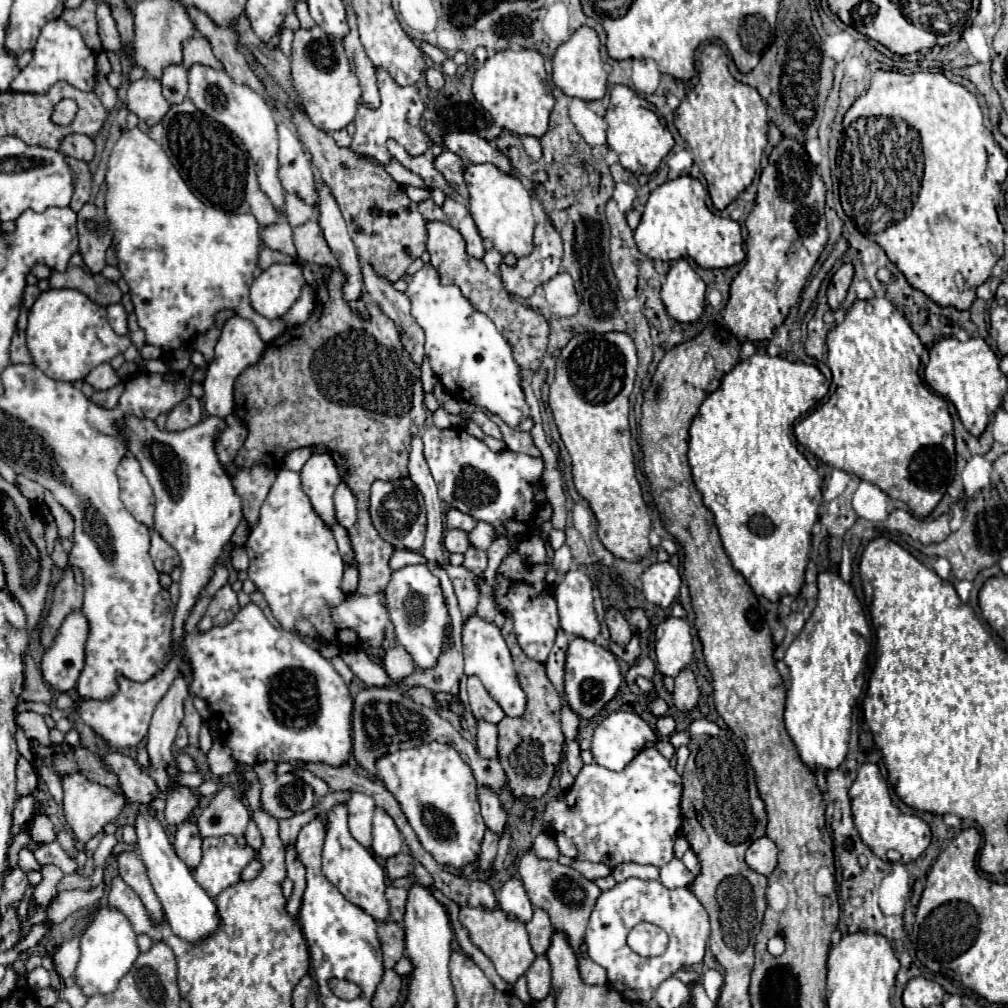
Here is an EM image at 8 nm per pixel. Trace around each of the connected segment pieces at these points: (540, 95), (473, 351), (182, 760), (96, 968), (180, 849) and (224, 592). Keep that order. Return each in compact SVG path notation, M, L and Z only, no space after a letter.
M500 50L490 56L474 74L474 96L490 112L494 122L520 136L540 138L548 128L548 116L554 106L554 96L546 84L546 70L540 52L536 50Z
M430 264L414 274L406 296L412 302L412 316L426 334L430 366L452 398L480 404L516 428L530 410L520 388L518 364L512 358L508 342L500 336L492 320L486 314L476 312L456 286L442 286Z
M180 754L180 756L176 758L176 766L178 766L182 772L196 772L196 770L198 770L196 760L194 760L192 756L188 756L188 754Z
M98 908L92 912L80 934L80 952L82 954L74 970L74 980L86 998L114 992L118 982L126 976L140 954L136 946L136 932L132 930L130 920L116 908Z
M186 820L176 830L174 848L178 856L188 864L188 868L196 868L202 858L202 838L194 820Z
M230 584L222 586L222 588L214 594L214 598L212 598L212 602L210 602L204 618L202 618L200 624L198 624L198 630L210 630L210 628L214 626L214 624L212 624L212 618L214 618L220 610L224 610L228 618L232 618L232 616L240 610L238 600L236 600L236 592L232 590Z

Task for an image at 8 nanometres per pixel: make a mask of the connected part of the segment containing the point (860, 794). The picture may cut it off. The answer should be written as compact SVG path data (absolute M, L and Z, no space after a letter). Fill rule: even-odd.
M862 764L858 770L858 778L854 780L850 792L848 792L850 800L852 800L852 816L854 816L854 826L860 832L864 844L870 846L870 850L886 860L886 852L890 848L898 850L902 854L902 862L910 862L916 860L930 844L930 828L924 820L920 820L918 816L906 816L902 814L890 800L888 794L888 784L884 780L884 776L880 774L876 764Z

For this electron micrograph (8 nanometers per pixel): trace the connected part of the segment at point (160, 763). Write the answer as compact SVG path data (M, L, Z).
M178 678L168 694L160 700L160 704L154 710L148 738L146 738L146 750L150 756L150 766L144 768L148 776L156 782L158 790L164 790L170 782L168 776L168 766L174 762L172 746L176 738L176 730L184 718L184 708L182 702L188 696L188 678Z

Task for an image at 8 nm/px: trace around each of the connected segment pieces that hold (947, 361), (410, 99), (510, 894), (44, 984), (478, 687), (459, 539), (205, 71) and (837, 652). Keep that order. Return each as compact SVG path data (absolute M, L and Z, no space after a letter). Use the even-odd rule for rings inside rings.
M946 336L930 348L924 380L956 406L964 428L974 436L984 432L988 416L1000 408L1002 394L1006 392L1006 374L1002 374L998 362L998 356L990 350L984 338L968 338L966 342L960 342L954 336Z
M376 68L376 78L378 78L378 90L380 90L380 106L378 108L368 108L368 104L360 102L358 112L354 118L354 140L352 140L352 150L376 158L380 164L386 164L390 160L390 154L386 150L386 140L394 138L398 144L402 144L410 154L418 156L428 150L426 144L426 134L422 132L420 120L424 114L424 102L420 100L420 94L416 86L398 86L384 68Z
M512 876L502 886L498 902L510 918L520 918L522 922L528 922L532 918L532 904L530 904L528 894L524 892L524 884L518 876Z
M34 968L28 972L28 986L34 988L50 988L50 973L44 968Z
M468 676L468 704L476 720L498 724L506 716L498 706L498 702L492 700L488 690L482 686L482 682L476 676Z
M448 530L446 536L444 536L444 546L448 552L466 552L470 548L470 542L468 542L468 532L464 530Z
M194 64L188 70L188 84L190 84L188 98L194 102L194 106L198 110L202 110L206 116L224 124L248 148L248 154L256 162L260 190L272 200L272 204L278 210L282 210L284 208L284 188L278 178L278 160L276 160L278 134L276 134L272 106L258 92L248 88L246 84L236 84L224 70L214 70L204 64Z
M832 564L828 570L818 574L818 606L804 624L798 638L790 644L784 662L790 668L790 688L786 696L786 710L784 710L784 722L786 730L792 736L800 758L814 770L814 772L826 772L828 768L836 768L842 764L848 752L848 738L850 738L850 720L852 720L852 708L856 698L862 692L862 686L866 682L866 660L872 650L872 628L864 616L862 604L854 592L854 588L844 582Z

